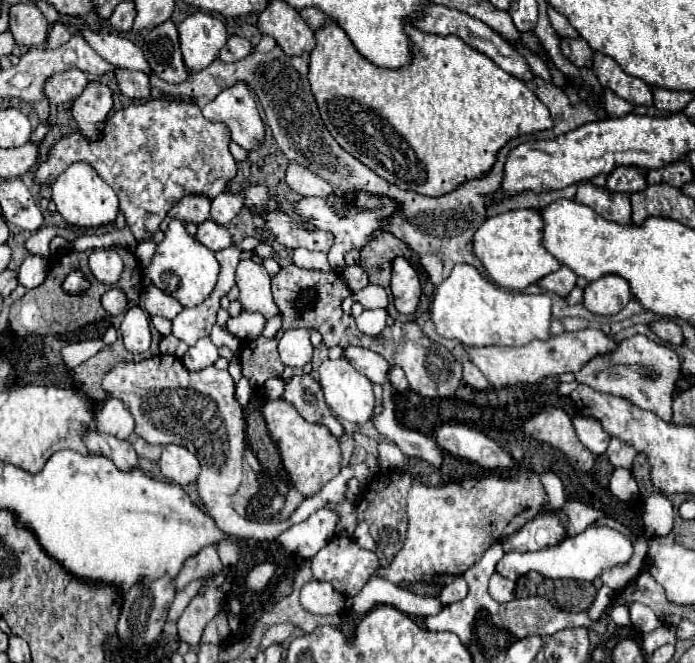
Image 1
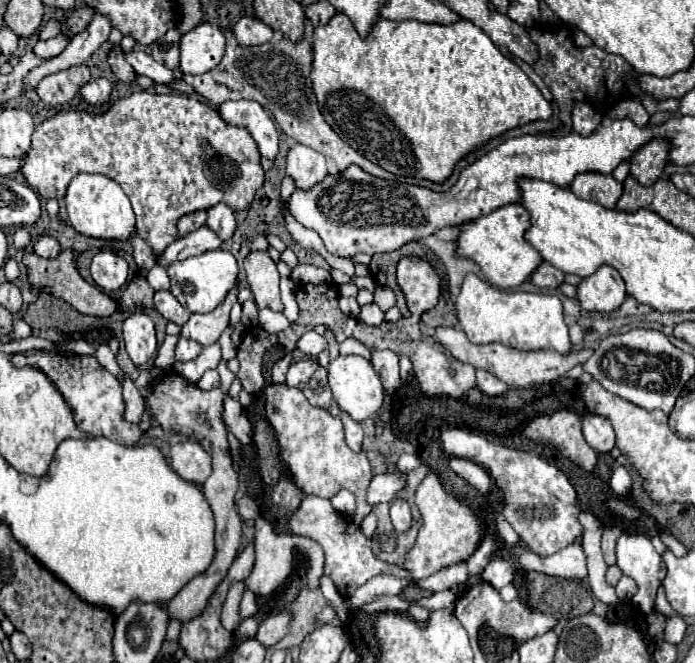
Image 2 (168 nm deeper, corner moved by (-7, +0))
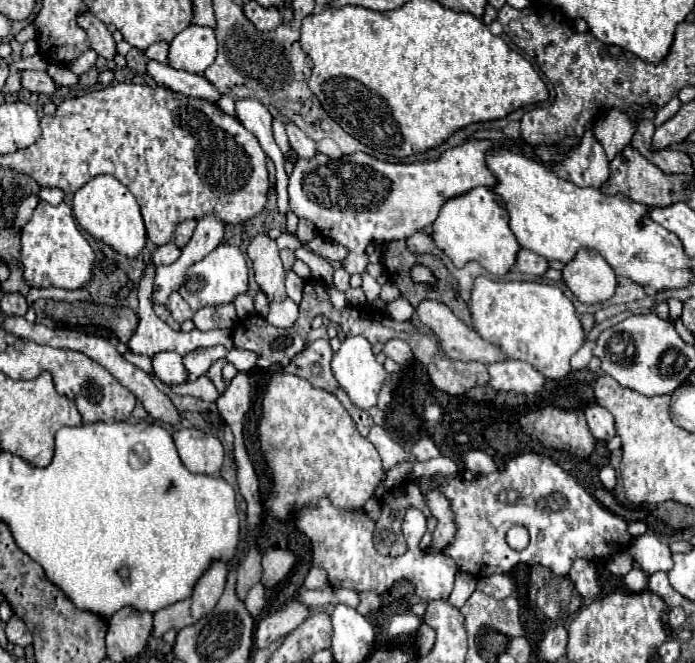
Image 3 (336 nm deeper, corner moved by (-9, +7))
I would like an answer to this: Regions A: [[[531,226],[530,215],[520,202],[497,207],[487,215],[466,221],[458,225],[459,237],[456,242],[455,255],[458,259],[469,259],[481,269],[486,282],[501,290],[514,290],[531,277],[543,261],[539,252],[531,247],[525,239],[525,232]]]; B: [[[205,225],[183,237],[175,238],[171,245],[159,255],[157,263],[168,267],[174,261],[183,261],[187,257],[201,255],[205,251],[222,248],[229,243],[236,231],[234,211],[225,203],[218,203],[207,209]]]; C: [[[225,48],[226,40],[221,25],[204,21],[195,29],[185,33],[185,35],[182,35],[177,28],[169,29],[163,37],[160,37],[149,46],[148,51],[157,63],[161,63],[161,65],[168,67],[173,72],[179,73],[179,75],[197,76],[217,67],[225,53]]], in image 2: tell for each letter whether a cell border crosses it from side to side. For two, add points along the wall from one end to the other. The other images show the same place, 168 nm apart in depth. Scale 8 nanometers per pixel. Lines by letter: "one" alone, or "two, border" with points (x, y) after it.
A: one
B: two, border (204, 225), (208, 226), (225, 243)
C: two, border (182, 35), (178, 40), (179, 72)

